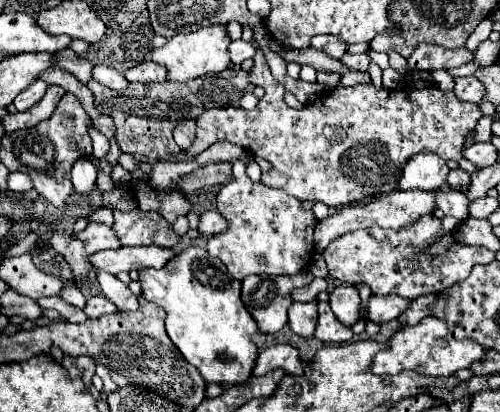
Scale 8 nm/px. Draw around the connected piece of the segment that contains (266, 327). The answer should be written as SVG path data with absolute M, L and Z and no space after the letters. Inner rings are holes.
M310 269L300 271L292 277L274 277L276 283L276 297L264 309L248 309L250 315L258 321L258 329L262 333L276 333L288 323L288 307L292 305L290 291L300 285L310 285L314 275Z

